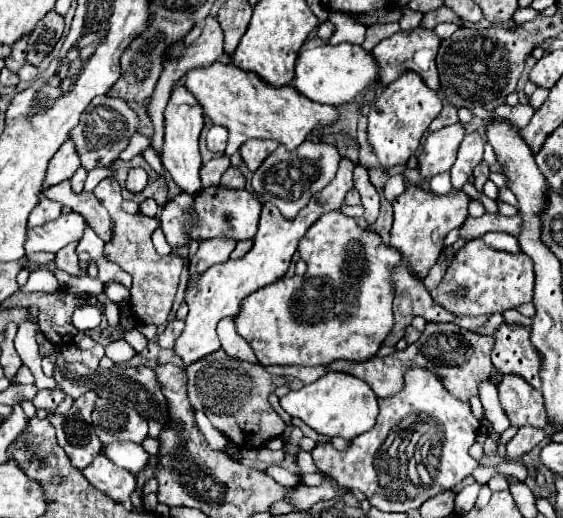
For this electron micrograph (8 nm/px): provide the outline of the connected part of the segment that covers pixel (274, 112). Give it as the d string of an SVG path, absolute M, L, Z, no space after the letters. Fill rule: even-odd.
M212 62L210 66L204 68L194 68L188 70L182 78L180 84L192 92L192 96L198 100L202 106L204 114L218 126L226 126L230 132L228 138L228 148L224 157L217 157L203 165L200 170L200 177L204 188L219 186L222 174L230 167L230 156L238 152L238 148L250 140L250 138L272 138L278 140L280 144L286 144L288 150L298 148L306 136L318 126L332 124L338 118L338 112L334 106L324 106L308 100L306 96L300 96L292 86L282 86L282 88L272 88L272 84L264 84L260 76L254 72L244 72L236 68L234 64L222 64L222 62Z

